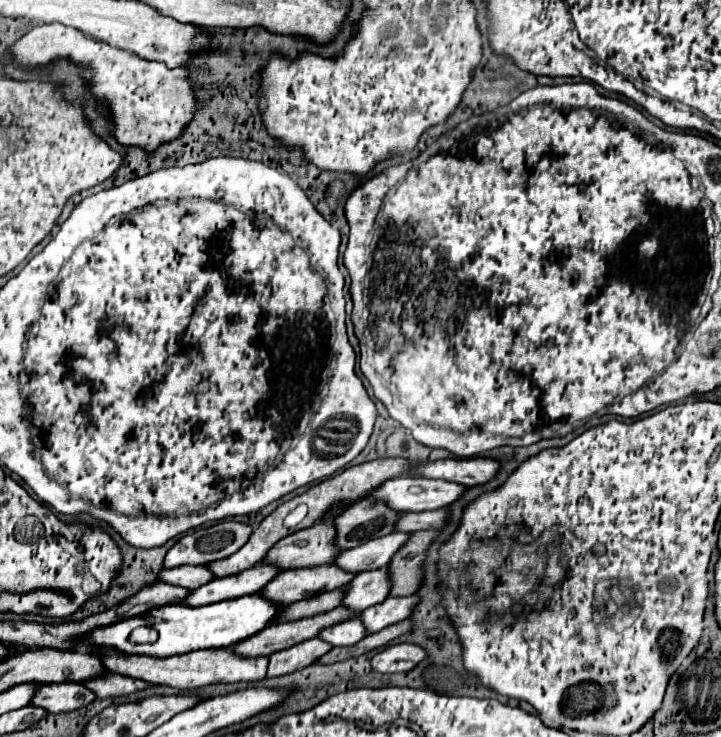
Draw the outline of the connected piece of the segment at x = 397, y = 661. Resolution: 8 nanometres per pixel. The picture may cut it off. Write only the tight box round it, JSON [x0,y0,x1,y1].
[371,643,425,673]

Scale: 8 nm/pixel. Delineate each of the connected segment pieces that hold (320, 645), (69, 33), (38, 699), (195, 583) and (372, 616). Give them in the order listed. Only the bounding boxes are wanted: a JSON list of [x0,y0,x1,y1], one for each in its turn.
[[267,639,331,677],[11,23,197,151],[31,683,95,713],[161,565,213,589],[361,597,417,633]]

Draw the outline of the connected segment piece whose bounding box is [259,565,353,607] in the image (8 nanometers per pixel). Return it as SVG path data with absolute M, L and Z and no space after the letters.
M337 565L289 569L271 579L265 585L265 591L259 591L259 595L265 595L265 599L273 599L273 603L281 603L281 607L287 607L289 603L313 597L321 591L339 589L351 579L353 573L341 571Z

